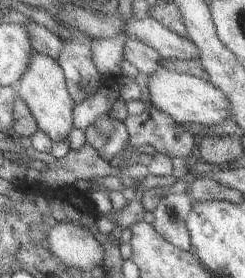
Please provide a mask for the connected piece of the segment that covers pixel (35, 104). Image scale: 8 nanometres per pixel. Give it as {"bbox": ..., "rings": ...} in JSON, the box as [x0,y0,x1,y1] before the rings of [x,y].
{"bbox":[17,52,74,141],"rings":[[[31,52],[27,69],[19,76],[17,96],[20,97],[32,118],[36,121],[37,130],[46,133],[53,141],[63,141],[67,138],[72,126],[72,108],[74,102],[68,94],[66,81],[58,63],[50,57]]]}

